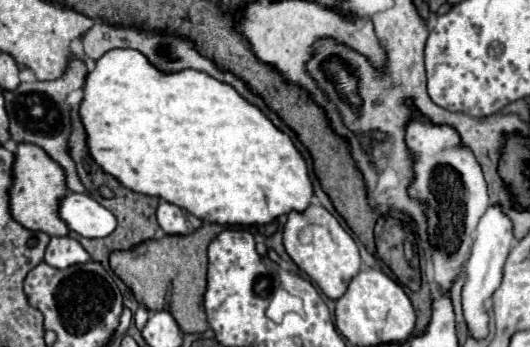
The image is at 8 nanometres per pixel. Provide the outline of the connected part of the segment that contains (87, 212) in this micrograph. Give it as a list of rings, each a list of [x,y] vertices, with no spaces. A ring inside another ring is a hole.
[[[70,192],[60,202],[60,216],[84,238],[106,238],[116,230],[116,216],[88,194]]]

